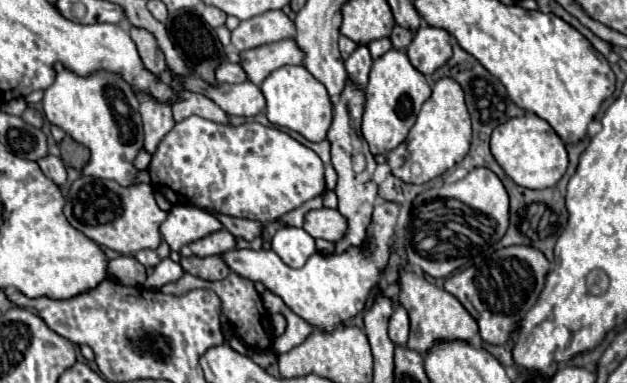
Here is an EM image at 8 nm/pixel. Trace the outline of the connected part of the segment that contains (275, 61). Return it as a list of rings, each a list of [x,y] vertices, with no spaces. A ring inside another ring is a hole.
[[[293,39],[261,45],[249,51],[239,53],[239,65],[247,73],[247,79],[255,85],[261,85],[263,79],[283,65],[301,65],[303,53],[299,51]]]

